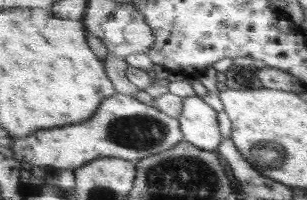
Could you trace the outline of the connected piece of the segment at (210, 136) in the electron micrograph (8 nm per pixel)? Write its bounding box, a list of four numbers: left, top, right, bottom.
[181,95,225,152]

